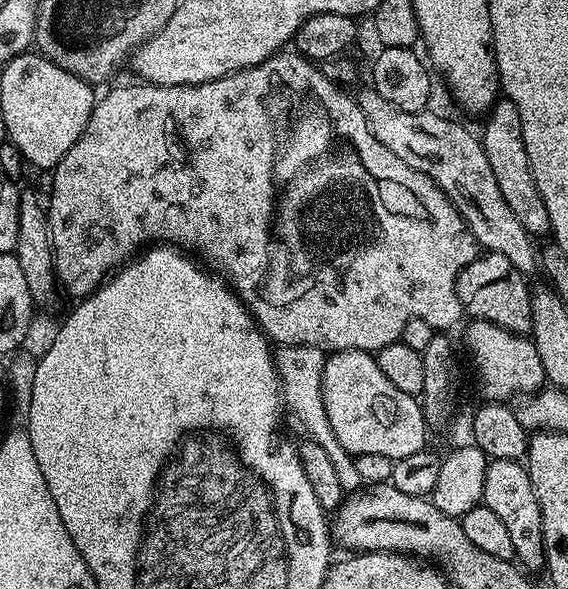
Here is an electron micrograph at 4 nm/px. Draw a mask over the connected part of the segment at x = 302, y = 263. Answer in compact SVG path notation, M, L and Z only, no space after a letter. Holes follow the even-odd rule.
M285 49L276 55L272 55L267 61L263 61L259 65L254 67L248 67L241 71L235 71L229 75L225 75L223 78L213 79L211 82L185 84L183 86L155 86L153 84L137 85L141 87L113 87L110 86L105 96L98 98L93 104L93 112L91 117L87 121L87 129L79 137L79 141L75 141L75 145L71 145L71 149L67 149L67 153L62 159L57 162L53 175L53 192L50 193L49 199L47 198L47 210L49 213L49 228L51 229L51 237L53 238L53 270L57 272L57 282L69 295L74 295L74 300L80 301L87 295L93 294L102 283L105 282L107 276L118 270L122 265L129 262L138 254L139 248L142 245L148 244L150 241L165 241L168 244L174 246L184 247L186 250L192 251L195 249L199 251L210 263L214 266L214 270L217 270L229 283L231 288L241 297L242 303L248 307L249 312L253 314L253 319L257 322L258 328L264 331L266 336L274 344L281 347L294 347L295 345L311 345L317 347L320 351L326 353L332 353L335 351L368 351L375 353L379 349L383 349L387 345L398 342L401 334L403 333L403 325L407 325L407 321L412 319L422 319L427 321L427 325L431 325L438 332L448 332L448 327L453 327L457 322L460 324L461 311L463 315L463 299L457 296L457 278L461 275L461 270L464 267L469 267L473 263L473 258L476 257L477 251L479 252L479 244L477 238L469 232L469 227L463 221L463 217L454 209L453 203L448 197L437 188L435 181L431 181L431 177L427 177L423 173L419 173L415 169L411 169L403 161L399 161L399 157L395 157L395 153L389 155L389 167L393 167L393 163L397 163L397 175L401 175L401 183L373 183L373 179L369 179L369 175L365 175L365 167L357 167L357 163L353 163L353 159L349 159L349 155L341 155L341 159L319 159L315 157L317 151L325 151L325 135L322 131L325 127L321 128L323 119L317 119L317 121L309 121L309 119L299 119L297 121L297 113L293 109L293 101L285 99L283 97L283 89L281 89L281 83L277 81L277 77L273 75L297 75L297 79L301 79L301 83L317 83L317 87L325 87L325 83L321 83L321 77L325 71L322 70L316 62L310 61L300 53L294 53L292 50ZM172 211L177 211L179 217L179 231L180 233L172 233L173 227L169 224L169 214Z

